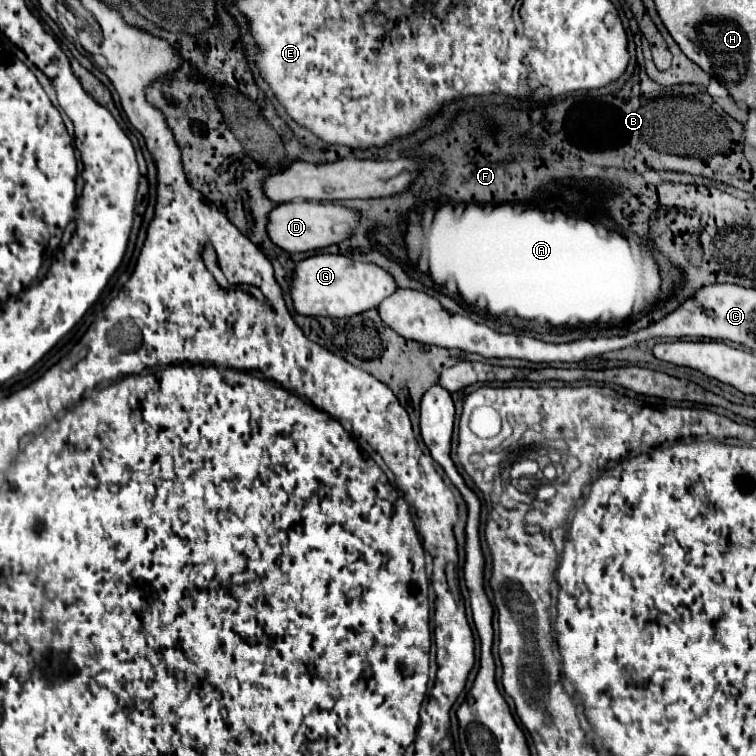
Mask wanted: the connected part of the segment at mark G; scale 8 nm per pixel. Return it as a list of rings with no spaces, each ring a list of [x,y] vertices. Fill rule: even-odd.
[[[319,253],[303,259],[295,267],[293,285],[291,285],[293,307],[297,313],[311,317],[331,317],[331,319],[353,317],[369,309],[377,309],[383,299],[393,295],[393,291],[397,291],[395,279],[379,265],[351,261],[349,257],[329,255],[329,253]]]

